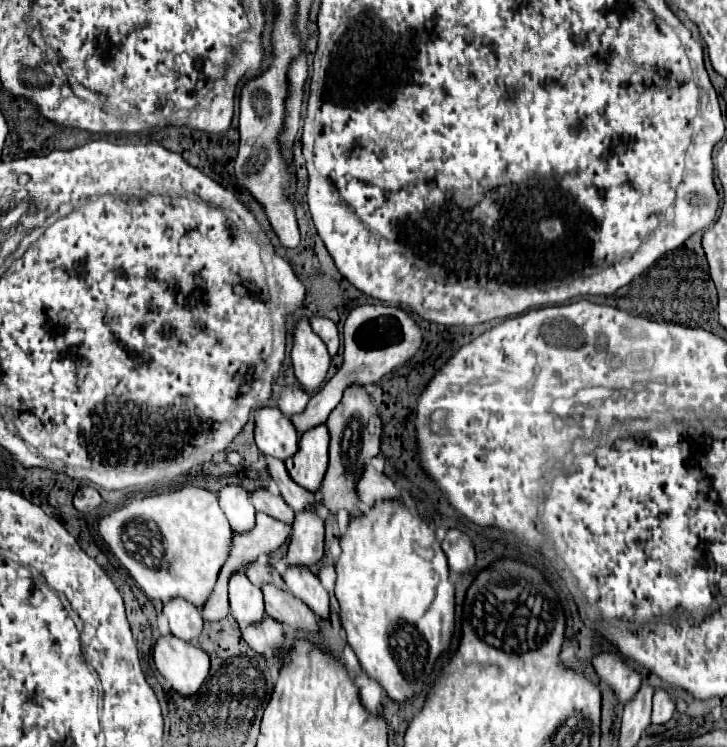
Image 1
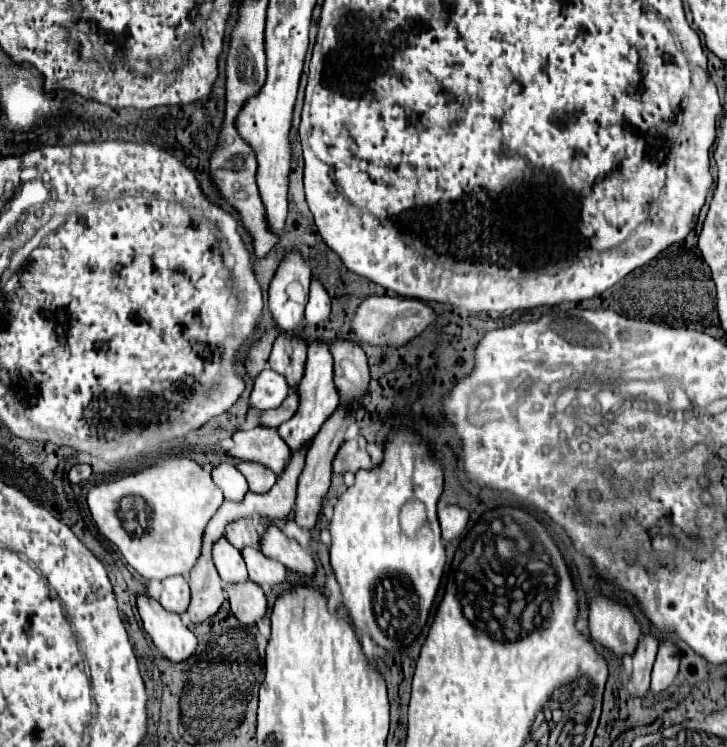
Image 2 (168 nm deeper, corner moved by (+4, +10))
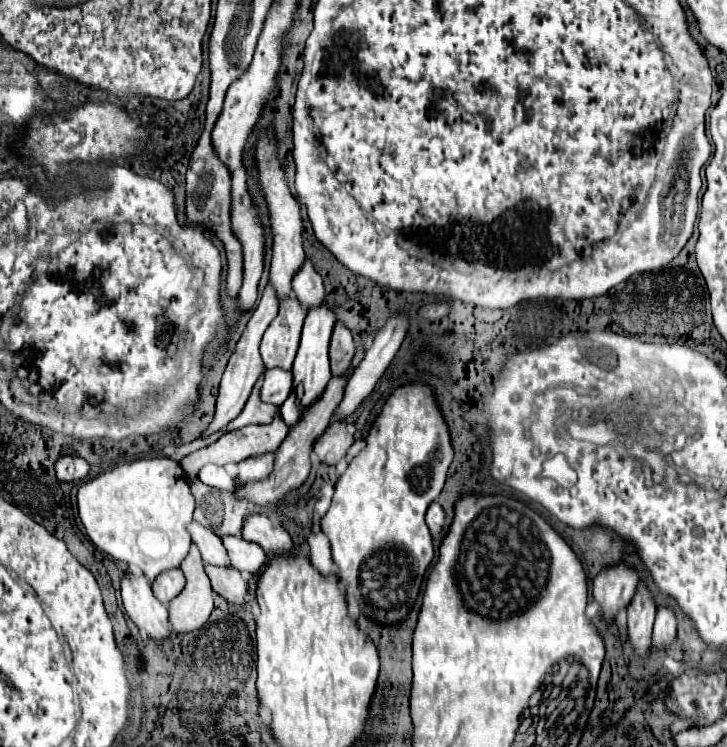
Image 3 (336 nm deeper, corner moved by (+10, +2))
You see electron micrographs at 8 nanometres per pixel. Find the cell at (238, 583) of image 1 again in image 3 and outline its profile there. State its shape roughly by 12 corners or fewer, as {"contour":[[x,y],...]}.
{"contour":[[195,520],[187,526],[203,562],[229,566],[219,536]]}

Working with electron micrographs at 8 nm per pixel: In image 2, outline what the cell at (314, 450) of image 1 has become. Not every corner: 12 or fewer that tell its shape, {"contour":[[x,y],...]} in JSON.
{"contour":[[309,344],[299,410],[277,428],[307,448],[339,406],[327,344]]}

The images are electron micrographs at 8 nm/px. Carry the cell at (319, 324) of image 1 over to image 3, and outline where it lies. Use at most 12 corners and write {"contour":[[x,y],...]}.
{"contour":[[305,258],[293,292],[307,308],[325,300],[323,280]]}

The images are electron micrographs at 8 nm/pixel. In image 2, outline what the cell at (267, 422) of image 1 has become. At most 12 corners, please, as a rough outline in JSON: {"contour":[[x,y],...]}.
{"contour":[[265,368],[255,378],[249,406],[263,414],[279,408],[287,382]]}

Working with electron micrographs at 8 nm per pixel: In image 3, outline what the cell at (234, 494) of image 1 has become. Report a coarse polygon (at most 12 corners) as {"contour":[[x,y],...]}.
{"contour":[[207,464],[199,480],[219,490],[233,490],[233,478],[221,466]]}

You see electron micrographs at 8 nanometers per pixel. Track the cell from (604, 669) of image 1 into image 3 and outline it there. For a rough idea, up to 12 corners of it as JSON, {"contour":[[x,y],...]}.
{"contour":[[607,566],[595,576],[593,598],[605,620],[631,602],[637,570]]}

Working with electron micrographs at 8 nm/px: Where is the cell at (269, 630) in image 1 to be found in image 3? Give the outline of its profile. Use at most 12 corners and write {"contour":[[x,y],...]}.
{"contour":[[205,566],[211,586],[233,604],[247,602],[247,582],[233,566]]}

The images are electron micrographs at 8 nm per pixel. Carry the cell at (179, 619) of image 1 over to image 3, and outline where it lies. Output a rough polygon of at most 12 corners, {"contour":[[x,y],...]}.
{"contour":[[165,570],[153,580],[155,596],[167,606],[185,586],[183,572]]}

